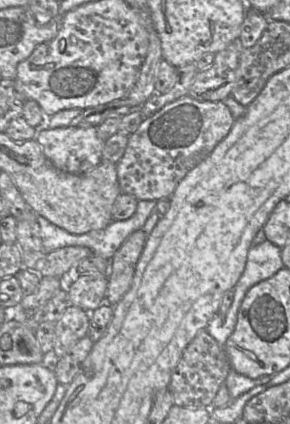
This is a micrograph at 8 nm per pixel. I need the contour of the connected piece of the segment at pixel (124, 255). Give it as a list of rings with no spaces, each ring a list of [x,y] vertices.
[[[143,229],[133,232],[110,260],[107,290],[107,301],[110,305],[116,305],[131,288],[135,267],[143,251],[146,238]]]

